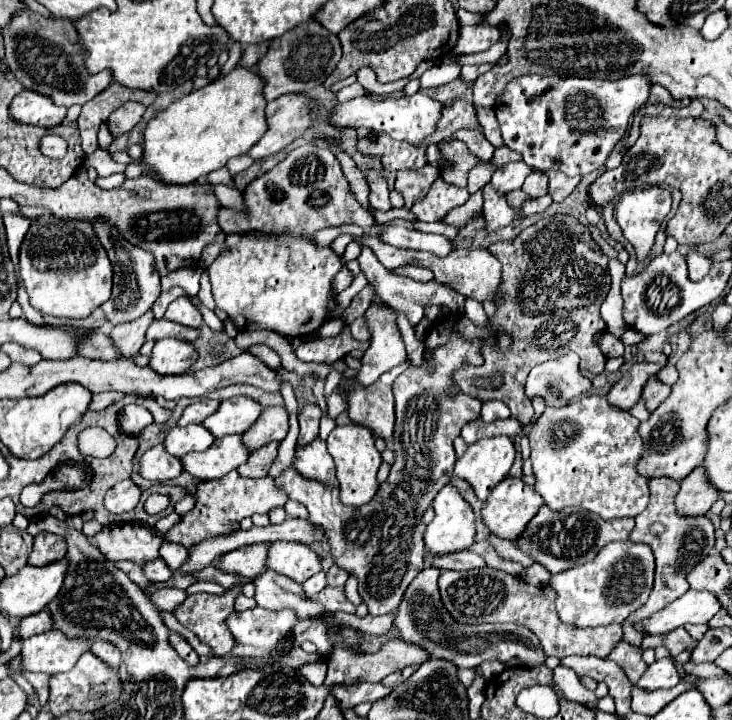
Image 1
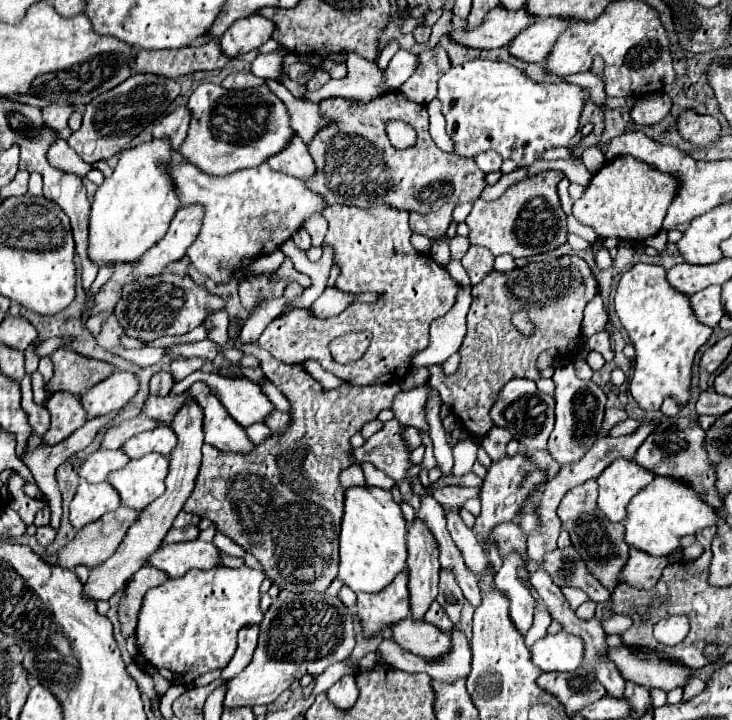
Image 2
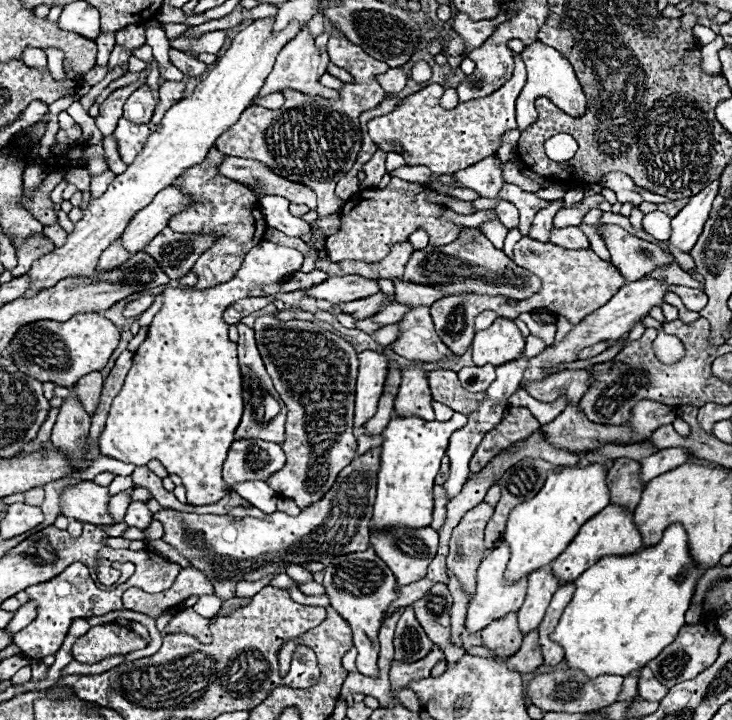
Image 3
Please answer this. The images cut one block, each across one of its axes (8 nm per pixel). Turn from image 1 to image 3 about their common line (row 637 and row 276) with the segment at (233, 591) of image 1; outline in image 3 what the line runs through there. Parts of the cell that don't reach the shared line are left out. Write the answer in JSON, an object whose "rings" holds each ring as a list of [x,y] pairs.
{"rings":[[[212,148],[206,156],[206,160],[194,168],[188,168],[176,182],[174,186],[182,188],[184,192],[192,194],[196,204],[180,214],[176,214],[168,226],[174,232],[188,232],[188,234],[218,234],[214,240],[214,246],[206,250],[206,254],[202,254],[202,258],[196,260],[192,272],[198,276],[198,282],[194,284],[194,288],[204,290],[204,288],[212,288],[220,282],[230,280],[240,264],[244,262],[244,256],[250,248],[254,248],[256,244],[262,242],[264,232],[266,232],[266,222],[260,214],[260,210],[256,210],[256,196],[252,190],[248,190],[244,184],[238,184],[222,174],[216,172],[216,166],[220,164],[220,160],[224,158],[224,154],[220,154],[216,148]]]}

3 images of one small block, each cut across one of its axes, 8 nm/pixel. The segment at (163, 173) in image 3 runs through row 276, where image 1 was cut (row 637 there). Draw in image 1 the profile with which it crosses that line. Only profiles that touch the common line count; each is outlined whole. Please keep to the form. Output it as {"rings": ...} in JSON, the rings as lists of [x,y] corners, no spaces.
{"rings":[[[56,630],[36,634],[22,642],[22,670],[58,674],[68,672],[76,660],[90,648],[92,640],[68,640]]]}

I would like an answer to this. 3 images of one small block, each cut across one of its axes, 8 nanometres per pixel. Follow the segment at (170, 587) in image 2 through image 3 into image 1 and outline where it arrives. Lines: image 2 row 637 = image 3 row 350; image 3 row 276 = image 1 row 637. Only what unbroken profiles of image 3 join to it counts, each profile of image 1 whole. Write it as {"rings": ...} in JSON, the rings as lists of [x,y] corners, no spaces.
{"rings":[[[256,606],[252,610],[232,612],[226,618],[226,624],[238,644],[248,644],[264,652],[270,652],[272,648],[276,648],[276,644],[280,644],[280,640],[288,636],[296,620],[296,614],[290,610],[268,612]]]}

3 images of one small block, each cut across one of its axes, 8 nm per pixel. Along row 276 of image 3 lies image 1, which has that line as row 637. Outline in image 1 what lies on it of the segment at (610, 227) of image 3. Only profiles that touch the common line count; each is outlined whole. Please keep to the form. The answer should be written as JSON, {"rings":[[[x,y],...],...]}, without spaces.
{"rings":[[[650,480],[648,488],[650,488],[648,508],[640,516],[636,516],[636,526],[630,534],[630,540],[648,544],[652,548],[654,558],[656,558],[656,580],[654,580],[654,588],[652,588],[648,602],[642,608],[638,608],[628,622],[624,620],[624,624],[622,624],[624,640],[634,646],[640,646],[642,636],[640,636],[640,632],[636,632],[636,628],[632,628],[632,622],[652,616],[660,608],[668,606],[672,600],[680,598],[688,590],[684,572],[688,572],[688,568],[694,568],[696,562],[700,562],[704,556],[708,556],[714,550],[714,526],[706,516],[702,516],[702,518],[676,516],[674,498],[680,488],[678,484],[672,484],[672,480]]]}

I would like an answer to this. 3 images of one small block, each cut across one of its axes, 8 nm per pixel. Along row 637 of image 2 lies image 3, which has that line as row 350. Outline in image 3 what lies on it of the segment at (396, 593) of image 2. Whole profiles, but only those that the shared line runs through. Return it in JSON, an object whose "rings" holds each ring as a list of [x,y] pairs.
{"rings":[[[364,350],[358,354],[360,372],[356,384],[356,414],[354,426],[360,428],[376,414],[376,404],[380,400],[380,392],[384,388],[384,380],[388,374],[388,358],[374,350]]]}

